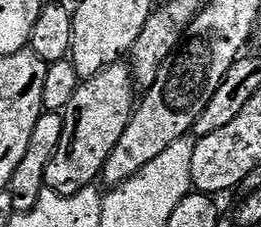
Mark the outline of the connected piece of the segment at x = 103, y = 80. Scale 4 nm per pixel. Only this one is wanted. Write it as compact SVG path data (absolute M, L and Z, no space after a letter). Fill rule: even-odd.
M129 64L122 69L107 66L96 75L85 78L82 86L71 92L64 110L66 118L62 122L59 145L46 169L45 184L49 188L70 191L73 185L82 185L89 177L99 176L120 143L120 135L124 135L136 105L136 97L126 97L126 72L129 70Z

